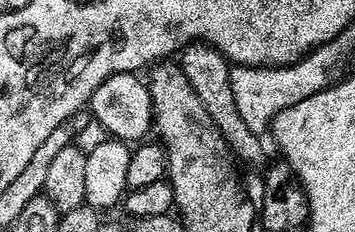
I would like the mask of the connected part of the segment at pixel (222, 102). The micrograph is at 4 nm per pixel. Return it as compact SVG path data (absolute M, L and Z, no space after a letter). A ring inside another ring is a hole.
M201 41L185 43L181 47L179 54L178 65L183 68L183 74L190 81L195 94L202 100L203 106L211 116L212 122L220 130L220 134L223 136L224 142L227 143L231 153L241 163L244 161L248 166L261 165L260 167L263 167L265 165L263 139L251 132L250 128L242 120L238 108L236 108L231 88L231 65L228 60L221 56L212 46L208 46Z

